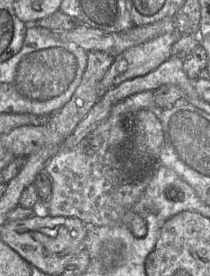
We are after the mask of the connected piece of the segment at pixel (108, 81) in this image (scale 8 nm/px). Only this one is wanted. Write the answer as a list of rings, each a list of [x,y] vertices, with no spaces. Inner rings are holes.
[[[166,33],[130,47],[114,57],[114,62],[99,84],[99,97],[122,82],[144,76],[171,57],[172,45],[181,34]]]

